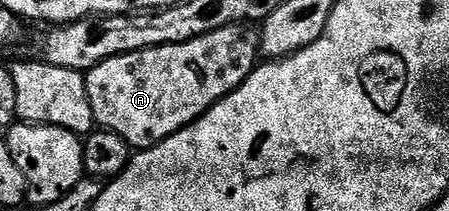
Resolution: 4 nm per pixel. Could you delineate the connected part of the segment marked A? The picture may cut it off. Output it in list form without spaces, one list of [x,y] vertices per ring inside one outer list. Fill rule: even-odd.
[[[230,24],[221,30],[213,30],[201,34],[201,38],[193,38],[189,42],[181,42],[180,44],[166,44],[165,46],[153,46],[145,50],[137,50],[129,54],[121,54],[109,58],[105,62],[101,62],[96,68],[91,68],[85,73],[87,78],[87,89],[89,90],[89,106],[93,106],[93,118],[96,125],[104,132],[112,132],[113,134],[121,134],[121,138],[125,138],[125,142],[133,150],[142,150],[144,148],[152,148],[155,144],[159,144],[165,138],[169,138],[173,134],[177,134],[185,126],[189,126],[197,118],[201,118],[208,112],[213,105],[221,102],[221,98],[225,98],[233,90],[237,90],[237,86],[241,86],[241,82],[245,82],[245,78],[249,78],[249,74],[255,69],[261,60],[261,36],[258,31],[255,32],[254,27],[247,24]]]

